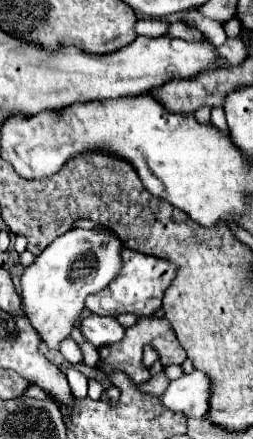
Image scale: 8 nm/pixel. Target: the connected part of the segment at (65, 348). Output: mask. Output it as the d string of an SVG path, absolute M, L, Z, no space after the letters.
M70 337L70 339L66 339L66 341L62 343L60 353L64 355L64 359L66 359L66 361L72 361L74 365L76 365L76 363L84 363L84 355L82 355L82 351L80 351L78 343L76 343L72 337Z

